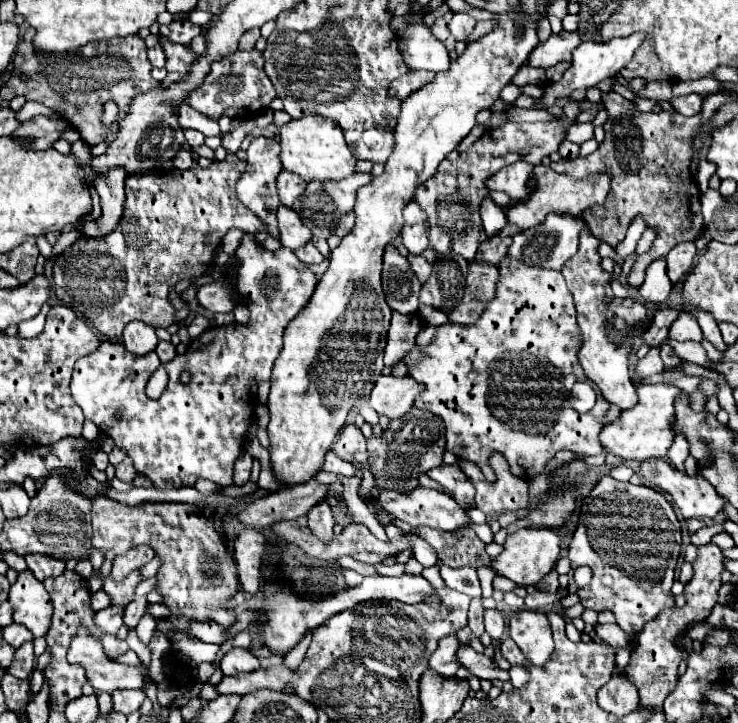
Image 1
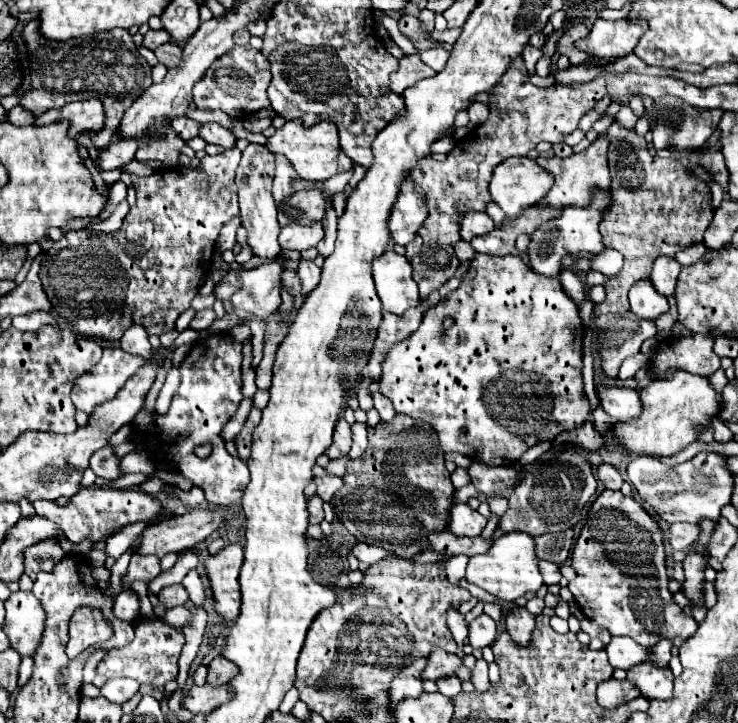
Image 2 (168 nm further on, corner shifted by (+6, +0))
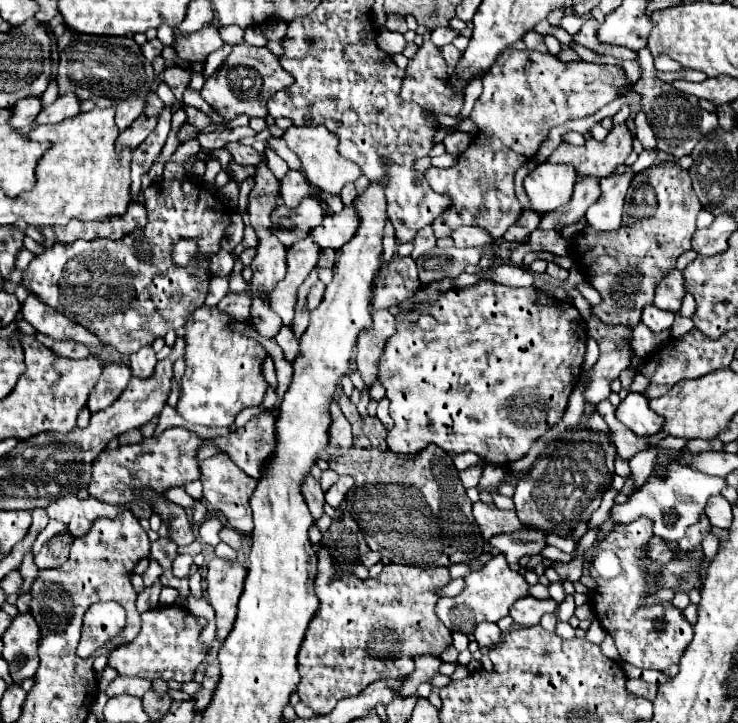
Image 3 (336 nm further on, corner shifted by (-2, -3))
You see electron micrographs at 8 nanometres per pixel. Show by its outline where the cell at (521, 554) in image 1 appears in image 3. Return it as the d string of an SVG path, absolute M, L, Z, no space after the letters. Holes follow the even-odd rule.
M497 553L481 569L477 569L465 577L465 589L461 595L441 597L435 607L435 613L445 623L447 629L471 635L475 631L475 627L483 621L497 623L501 617L505 617L509 613L509 607L515 601L523 599L525 595L529 595L529 583L525 581L525 577L519 571L511 569L511 565L503 553Z

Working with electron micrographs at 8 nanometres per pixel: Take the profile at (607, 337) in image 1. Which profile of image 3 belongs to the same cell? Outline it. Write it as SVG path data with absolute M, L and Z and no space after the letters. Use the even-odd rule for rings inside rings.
M629 393L619 403L615 415L621 423L625 423L639 437L659 433L659 427L663 425L663 419L659 419L659 415L651 411L647 399L641 393Z

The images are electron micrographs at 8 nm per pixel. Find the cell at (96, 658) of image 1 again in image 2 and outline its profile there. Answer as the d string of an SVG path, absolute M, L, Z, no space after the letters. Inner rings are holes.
M139 616L135 622L135 640L123 648L109 650L107 656L99 662L97 674L103 678L121 678L129 676L137 680L139 684L155 684L155 686L165 686L165 682L175 680L179 672L179 654L185 644L185 636L181 630L175 626L167 624L161 618L147 618Z

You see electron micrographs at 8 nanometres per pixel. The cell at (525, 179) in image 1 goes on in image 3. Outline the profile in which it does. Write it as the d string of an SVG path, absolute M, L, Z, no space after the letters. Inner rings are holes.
M537 165L523 181L527 199L537 213L559 209L571 197L575 185L575 169L567 165Z

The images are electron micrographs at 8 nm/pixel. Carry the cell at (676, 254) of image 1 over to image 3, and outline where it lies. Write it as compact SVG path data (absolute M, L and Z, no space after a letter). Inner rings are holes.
M671 269L655 289L655 305L677 313L681 307L681 299L685 295L685 277L679 269Z

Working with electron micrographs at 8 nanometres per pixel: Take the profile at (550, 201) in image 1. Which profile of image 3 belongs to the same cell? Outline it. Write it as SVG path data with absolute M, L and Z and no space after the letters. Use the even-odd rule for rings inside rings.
M619 125L609 131L605 141L589 139L585 147L573 147L567 143L557 147L547 159L547 163L573 165L577 179L601 179L603 175L613 175L615 169L625 163L627 155L633 151L631 141L633 139L627 125Z

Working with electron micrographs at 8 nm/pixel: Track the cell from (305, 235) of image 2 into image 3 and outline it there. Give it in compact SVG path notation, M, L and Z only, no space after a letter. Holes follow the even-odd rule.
M345 207L341 215L327 215L321 225L313 227L307 237L317 243L321 249L339 249L343 247L353 235L355 227L359 225L359 219L355 219L355 209Z

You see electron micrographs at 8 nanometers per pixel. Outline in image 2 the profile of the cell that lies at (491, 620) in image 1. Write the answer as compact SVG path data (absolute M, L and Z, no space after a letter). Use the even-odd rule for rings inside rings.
M487 614L477 616L471 624L469 624L469 644L473 648L485 648L491 646L495 642L497 636L497 624L493 618L489 618Z

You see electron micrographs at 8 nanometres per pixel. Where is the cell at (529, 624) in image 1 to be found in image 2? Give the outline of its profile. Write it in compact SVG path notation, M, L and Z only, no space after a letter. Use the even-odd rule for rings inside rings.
M515 606L507 612L505 626L517 644L527 644L531 640L531 632L535 628L535 616L531 612L527 612L527 608Z

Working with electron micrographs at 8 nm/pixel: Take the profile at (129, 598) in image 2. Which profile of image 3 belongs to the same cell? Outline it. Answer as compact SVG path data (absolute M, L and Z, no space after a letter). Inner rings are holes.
M159 581L153 587L145 587L137 597L137 611L145 613L149 609L155 609L159 605L159 591L161 591L161 583Z

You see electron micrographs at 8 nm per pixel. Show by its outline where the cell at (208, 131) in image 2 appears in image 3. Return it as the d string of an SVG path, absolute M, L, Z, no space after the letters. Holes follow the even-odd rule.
M227 143L225 149L231 153L231 157L239 163L239 165L259 165L265 155L263 153L257 153L253 147L249 145L243 145L243 143Z

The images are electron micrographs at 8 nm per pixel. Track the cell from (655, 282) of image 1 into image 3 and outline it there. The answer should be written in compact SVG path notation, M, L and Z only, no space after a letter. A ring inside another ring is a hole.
M647 305L643 309L643 315L641 315L641 321L653 331L653 333L661 333L661 331L667 331L673 321L675 321L675 313L671 311L663 311L655 305Z

